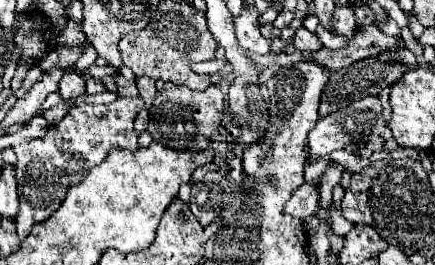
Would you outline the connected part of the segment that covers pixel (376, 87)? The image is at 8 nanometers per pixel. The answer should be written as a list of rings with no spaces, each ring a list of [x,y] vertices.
[[[397,46],[395,50],[387,50],[387,52],[381,52],[377,56],[371,56],[371,58],[363,58],[347,68],[341,68],[341,70],[335,70],[331,72],[329,76],[329,82],[321,94],[321,104],[319,104],[319,116],[327,116],[331,112],[337,112],[339,108],[345,108],[349,104],[353,104],[355,100],[361,100],[365,96],[377,96],[383,88],[391,86],[395,80],[399,80],[405,70],[415,70],[419,68],[417,64],[417,58],[415,54],[405,48],[405,46]]]

